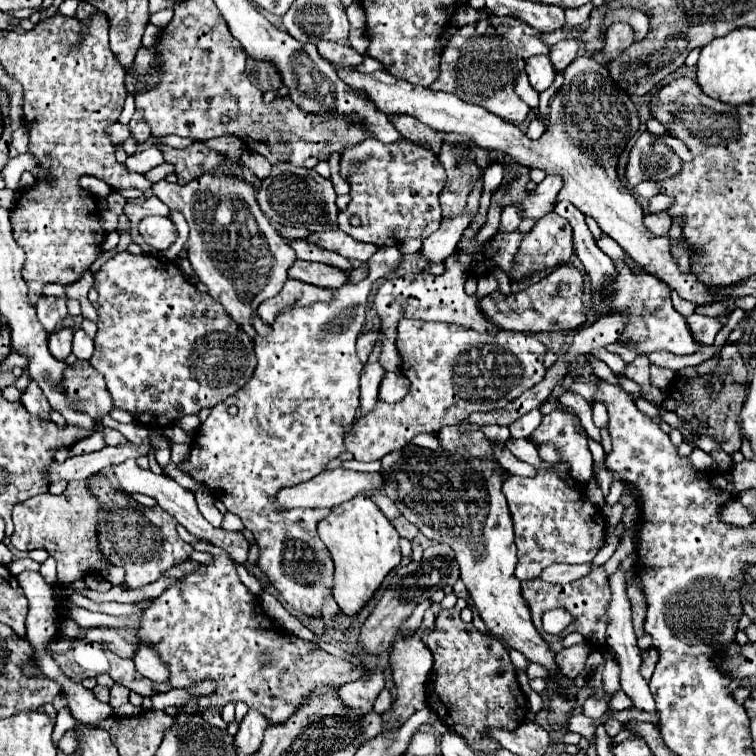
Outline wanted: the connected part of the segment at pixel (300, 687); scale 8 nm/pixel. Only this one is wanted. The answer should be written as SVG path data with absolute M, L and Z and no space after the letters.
M216 557L212 565L184 577L182 585L170 587L158 599L154 599L142 613L142 629L138 637L152 643L162 661L170 665L172 687L182 689L204 677L216 679L218 689L212 697L200 697L184 705L184 709L198 713L202 713L206 707L224 707L228 701L244 701L248 707L260 711L270 723L282 723L296 711L300 701L316 685L344 685L356 681L356 677L362 677L364 673L362 667L352 669L348 661L336 659L322 649L314 649L310 641L280 631L262 611L260 597L252 595L244 587L234 563L228 557Z

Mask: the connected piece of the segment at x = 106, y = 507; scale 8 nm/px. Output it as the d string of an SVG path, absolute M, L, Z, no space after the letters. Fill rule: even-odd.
M96 473L90 477L90 493L98 499L98 519L96 519L96 529L98 529L98 545L100 553L118 567L126 569L126 586L128 588L138 588L148 583L158 581L164 577L164 573L184 561L190 559L194 547L184 543L176 531L176 519L168 515L164 509L158 505L154 507L144 507L140 505L132 495L114 489L110 485L110 479Z

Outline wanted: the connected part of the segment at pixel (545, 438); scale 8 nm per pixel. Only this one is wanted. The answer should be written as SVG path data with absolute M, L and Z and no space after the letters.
M560 405L552 413L544 415L540 427L530 435L530 441L536 447L542 443L554 443L556 451L560 451L560 461L566 465L570 475L582 483L592 481L593 459L588 437L576 429L576 413L572 409Z

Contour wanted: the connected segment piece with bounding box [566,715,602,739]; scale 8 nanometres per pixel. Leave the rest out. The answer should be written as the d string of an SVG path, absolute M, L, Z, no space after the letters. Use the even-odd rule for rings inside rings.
M574 715L574 717L570 717L566 729L568 729L568 731L576 731L576 733L580 733L580 735L586 737L586 739L592 739L598 723L602 723L602 719L596 719L596 721L594 721L594 719L588 719L588 717L584 717L584 715Z

